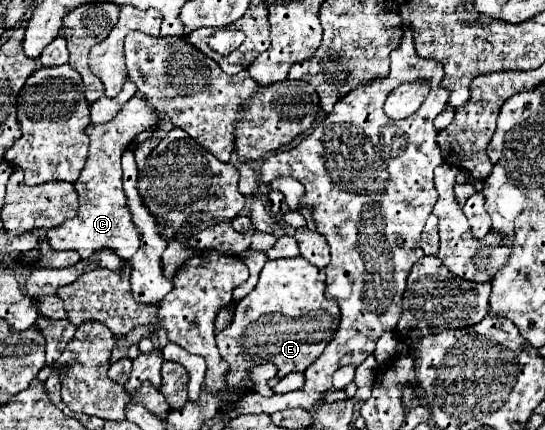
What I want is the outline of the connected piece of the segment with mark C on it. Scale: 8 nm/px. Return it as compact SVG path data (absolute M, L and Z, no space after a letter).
M134 95L122 111L108 123L88 125L86 133L90 137L90 155L88 161L74 183L80 199L78 215L60 227L48 231L48 241L54 249L76 249L82 259L90 257L94 251L108 247L116 251L120 259L130 259L140 247L140 233L132 223L132 213L128 209L128 201L122 189L122 167L120 155L142 131L150 129L156 121L156 115L146 105L142 95Z

